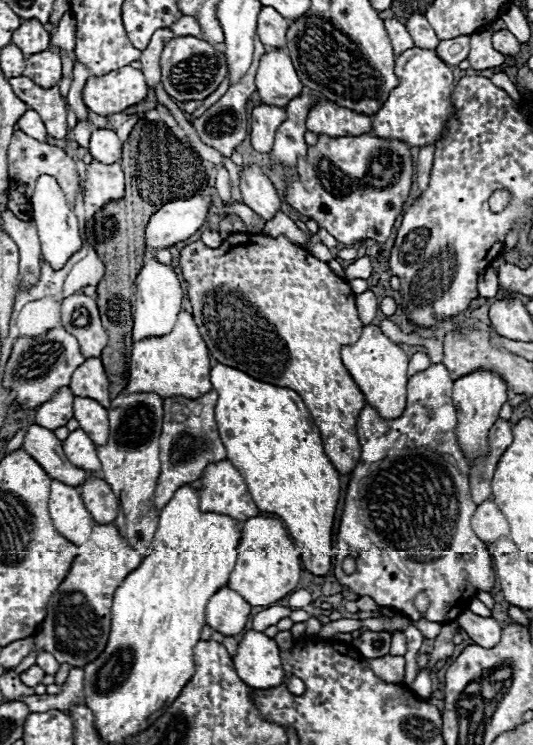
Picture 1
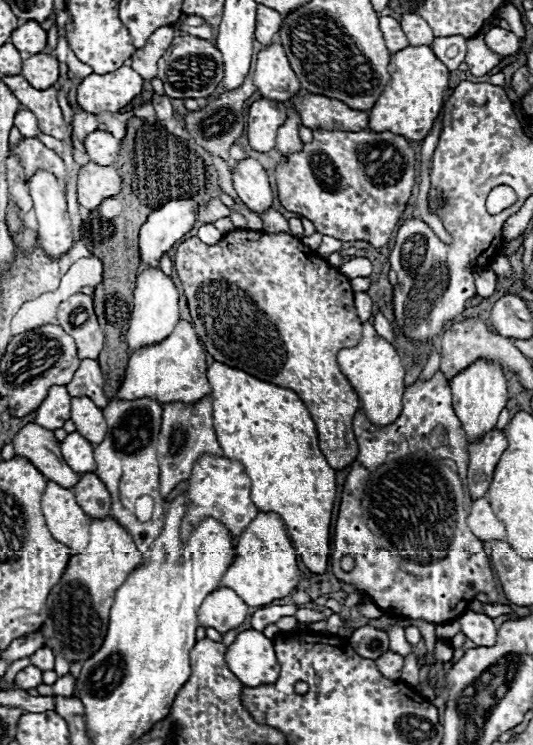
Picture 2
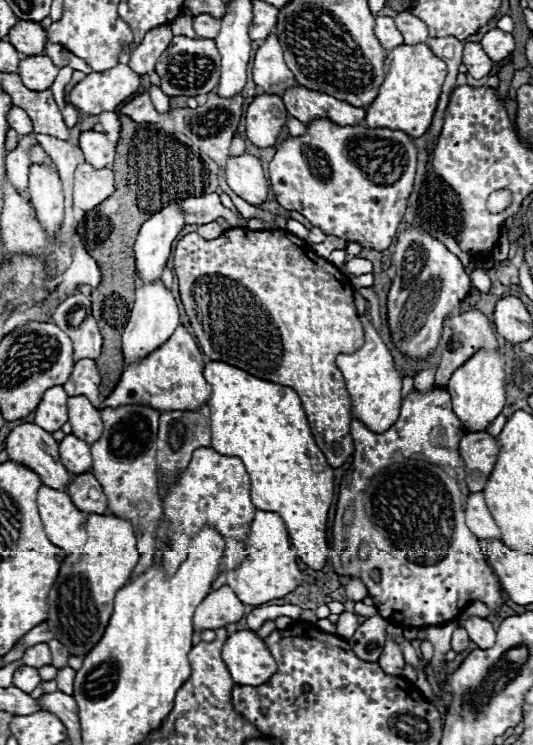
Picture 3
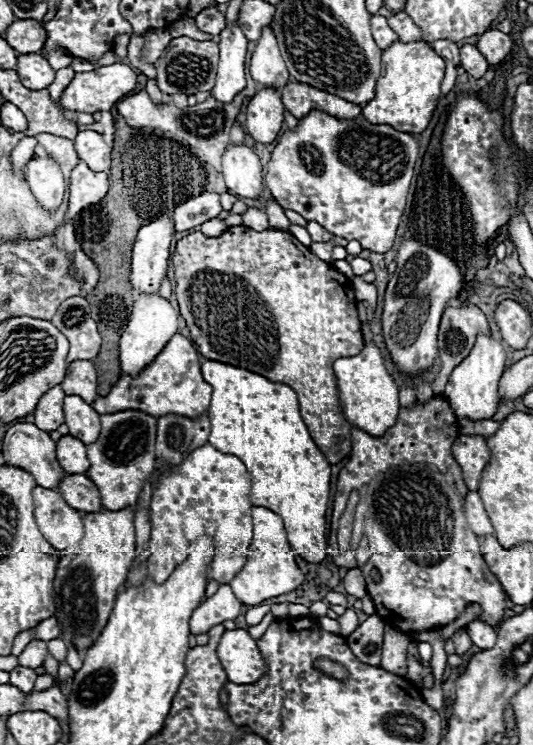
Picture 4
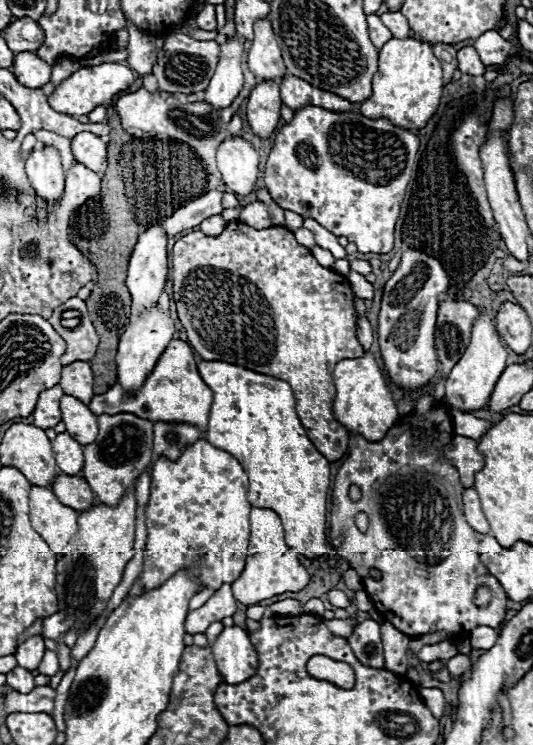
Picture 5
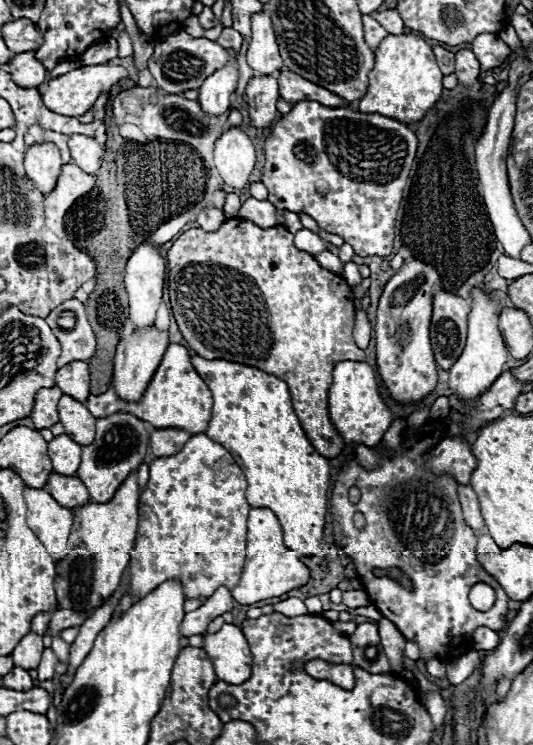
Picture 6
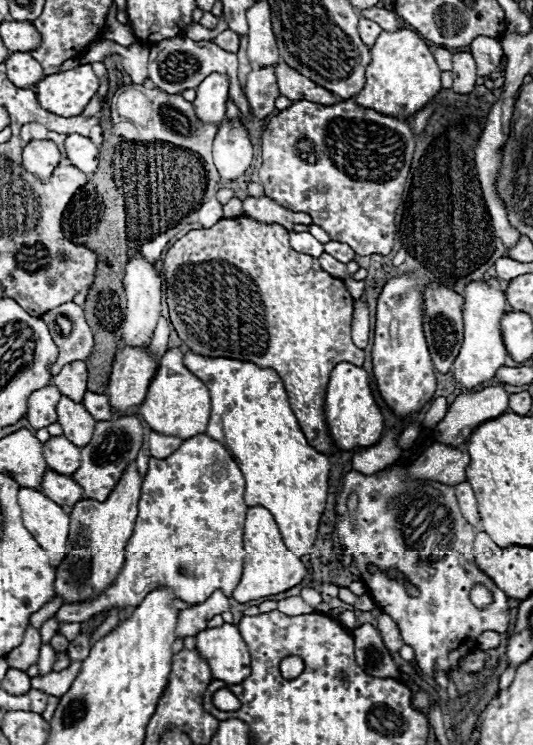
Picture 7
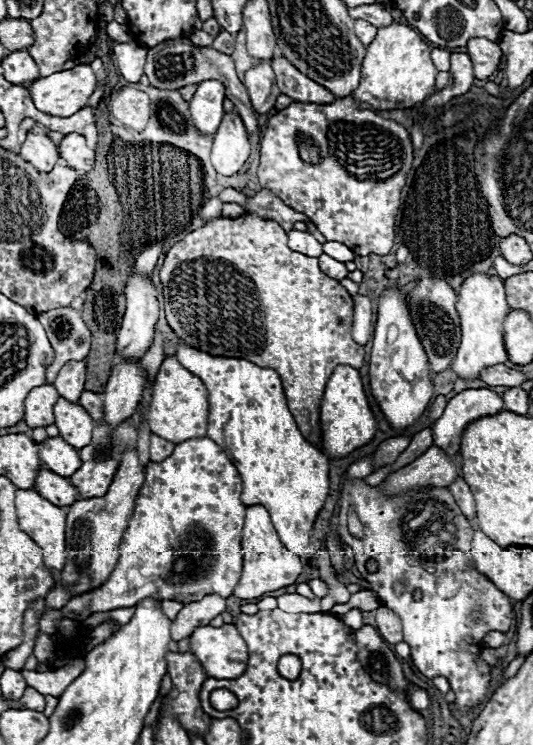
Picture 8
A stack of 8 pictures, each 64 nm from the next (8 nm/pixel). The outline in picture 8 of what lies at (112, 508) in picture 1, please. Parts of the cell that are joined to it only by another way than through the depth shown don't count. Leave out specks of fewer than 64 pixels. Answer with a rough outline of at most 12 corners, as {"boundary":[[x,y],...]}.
{"boundary":[[44,466],[34,490],[58,506],[70,506],[78,496],[68,478]]}

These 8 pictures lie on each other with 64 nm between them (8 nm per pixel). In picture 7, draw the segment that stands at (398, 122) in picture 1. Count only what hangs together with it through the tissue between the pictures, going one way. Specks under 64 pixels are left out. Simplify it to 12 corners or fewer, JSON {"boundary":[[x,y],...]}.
{"boundary":[[412,30],[370,48],[362,108],[414,116],[440,92],[440,68]]}

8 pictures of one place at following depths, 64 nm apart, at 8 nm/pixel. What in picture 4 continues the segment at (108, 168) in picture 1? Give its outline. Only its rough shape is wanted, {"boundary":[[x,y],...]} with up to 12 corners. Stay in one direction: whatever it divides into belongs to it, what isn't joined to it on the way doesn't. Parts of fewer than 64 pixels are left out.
{"boundary":[[84,162],[72,170],[70,212],[98,204],[110,190],[108,172]]}

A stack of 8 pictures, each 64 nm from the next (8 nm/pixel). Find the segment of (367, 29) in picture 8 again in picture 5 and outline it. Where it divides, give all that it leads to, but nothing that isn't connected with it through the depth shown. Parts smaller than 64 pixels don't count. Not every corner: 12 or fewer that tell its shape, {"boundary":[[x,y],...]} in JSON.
{"boundary":[[378,14],[368,16],[370,40],[382,48],[392,32],[382,24]]}

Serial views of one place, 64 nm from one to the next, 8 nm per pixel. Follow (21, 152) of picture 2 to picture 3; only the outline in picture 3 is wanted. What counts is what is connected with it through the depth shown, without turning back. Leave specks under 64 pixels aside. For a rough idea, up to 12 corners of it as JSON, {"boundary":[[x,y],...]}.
{"boundary":[[34,144],[28,154],[32,164],[54,166],[52,158],[40,144]]}

